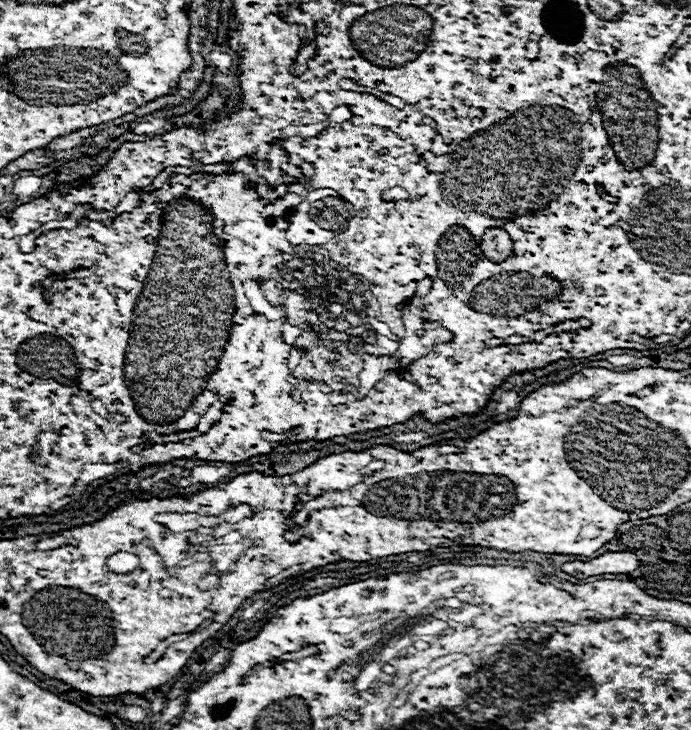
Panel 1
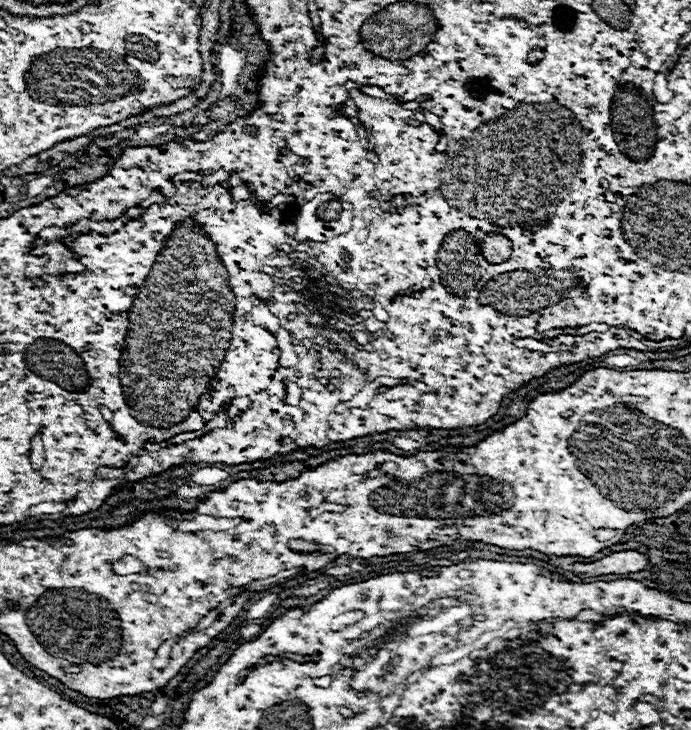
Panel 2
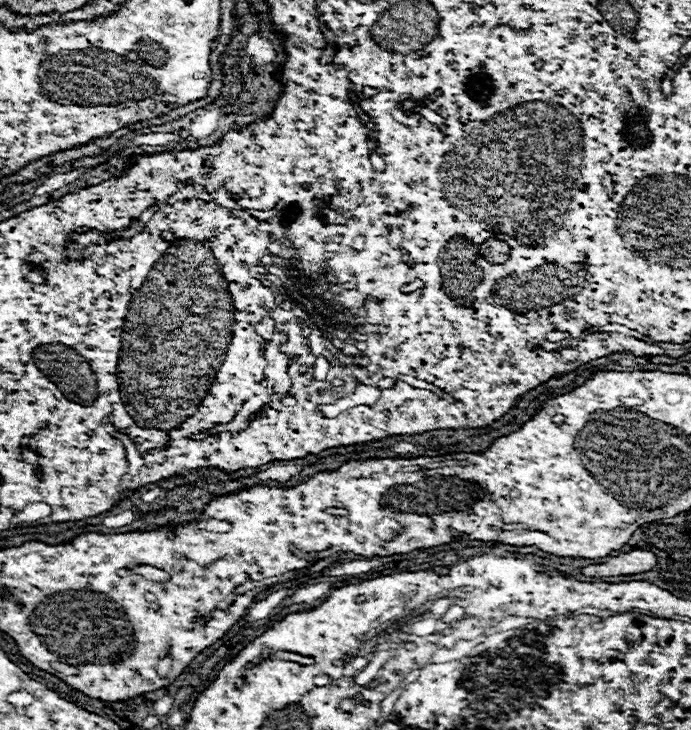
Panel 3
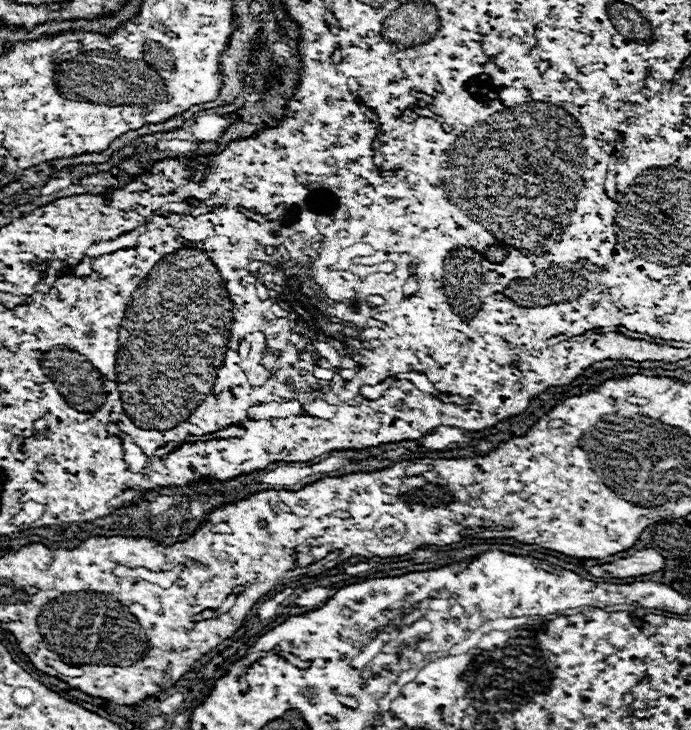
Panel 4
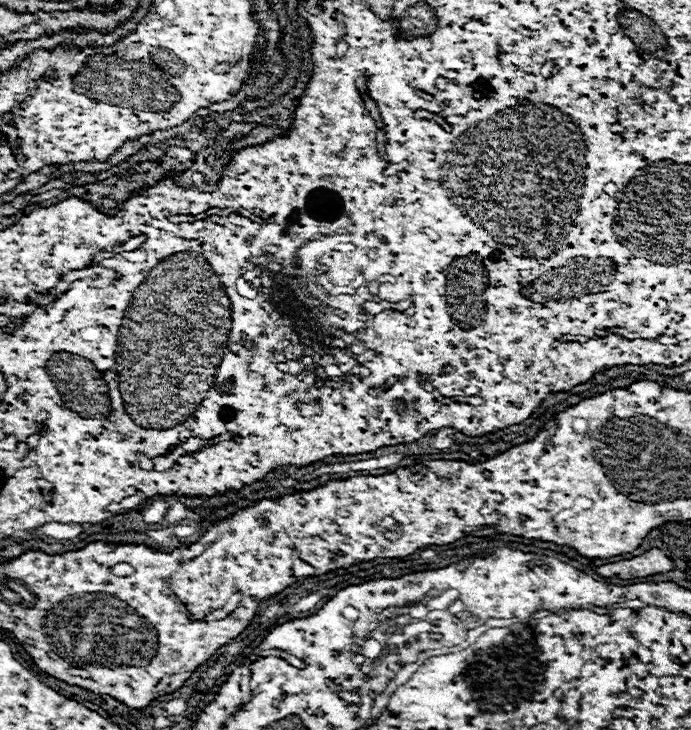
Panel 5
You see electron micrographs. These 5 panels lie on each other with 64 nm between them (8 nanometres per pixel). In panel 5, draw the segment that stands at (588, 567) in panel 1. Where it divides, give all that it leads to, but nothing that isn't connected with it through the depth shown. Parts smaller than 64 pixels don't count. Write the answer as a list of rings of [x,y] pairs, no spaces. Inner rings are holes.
[[[652,548],[652,550],[648,550],[640,556],[630,558],[630,560],[620,560],[620,562],[614,562],[614,564],[598,566],[596,574],[604,576],[604,578],[628,580],[628,578],[662,574],[662,572],[668,572],[672,568],[674,568],[672,560],[668,560],[668,556],[664,556],[664,552],[660,552],[658,548]]]

